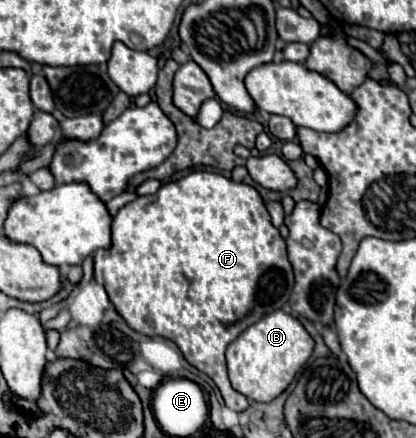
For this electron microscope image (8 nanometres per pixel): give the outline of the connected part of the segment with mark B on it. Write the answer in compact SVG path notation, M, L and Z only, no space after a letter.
M274 310L242 332L226 350L228 374L234 390L256 402L270 402L282 394L314 350L314 340L298 318Z

